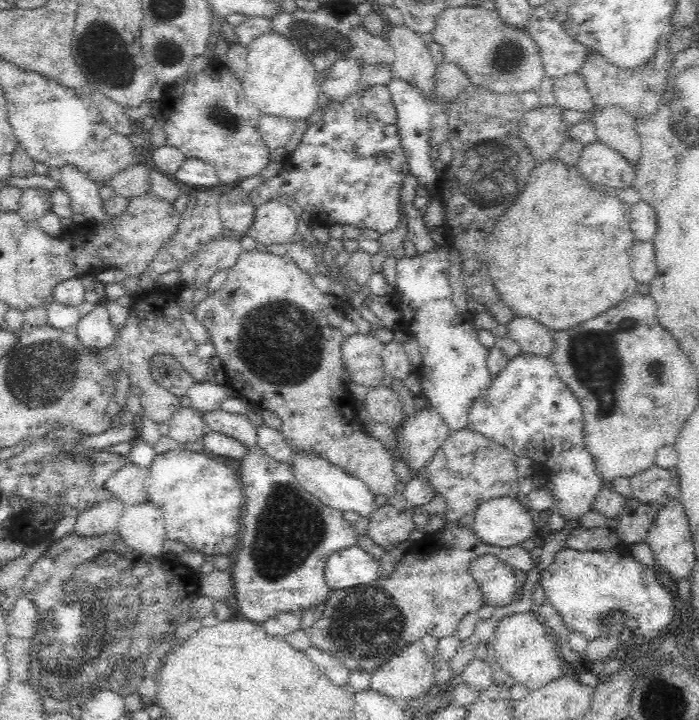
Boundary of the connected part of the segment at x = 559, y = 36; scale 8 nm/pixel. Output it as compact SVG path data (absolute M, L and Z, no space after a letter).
M544 6L533 8L526 31L538 49L544 71L550 78L578 72L586 58L586 47L564 31L563 23L554 20Z

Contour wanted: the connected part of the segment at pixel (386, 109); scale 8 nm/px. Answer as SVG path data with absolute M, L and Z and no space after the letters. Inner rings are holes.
M370 85L359 92L359 99L364 108L384 124L394 125L397 122L397 112L387 85Z

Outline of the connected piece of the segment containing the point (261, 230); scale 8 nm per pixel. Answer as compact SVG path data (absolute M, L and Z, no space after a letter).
M268 200L255 207L255 217L246 235L256 243L289 244L295 236L298 218L296 213L282 201Z

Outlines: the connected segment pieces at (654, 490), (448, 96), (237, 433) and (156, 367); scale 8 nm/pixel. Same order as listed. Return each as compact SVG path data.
M657 465L636 474L629 480L633 497L642 504L665 501L664 492L673 482L672 471L664 470Z
M442 62L436 67L433 79L435 98L448 103L453 103L472 84L458 66L447 62Z
M218 409L201 414L201 419L211 431L236 439L248 450L257 445L257 432L252 420L246 416L229 414Z
M160 355L150 365L152 379L173 396L182 398L194 383L193 377L182 367L182 364L170 355Z

